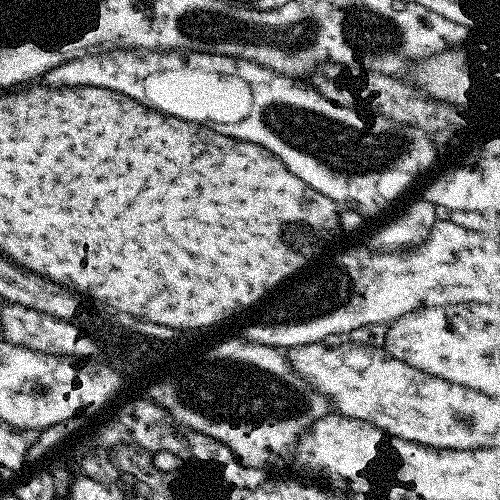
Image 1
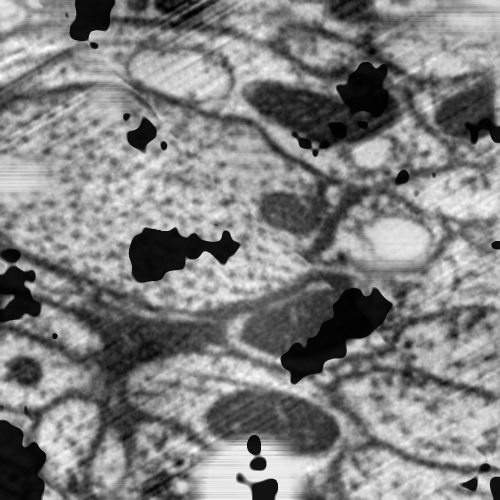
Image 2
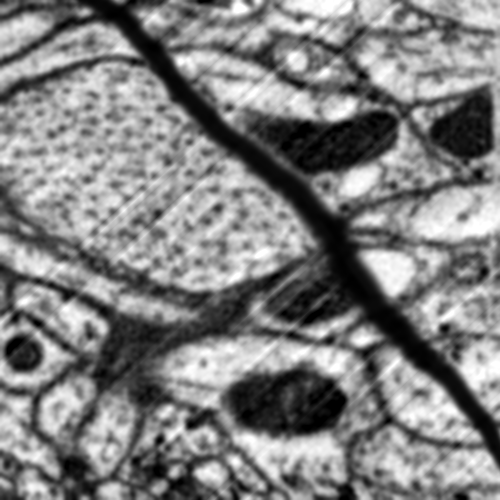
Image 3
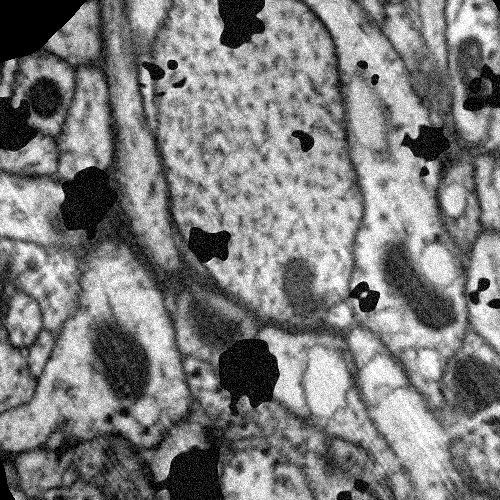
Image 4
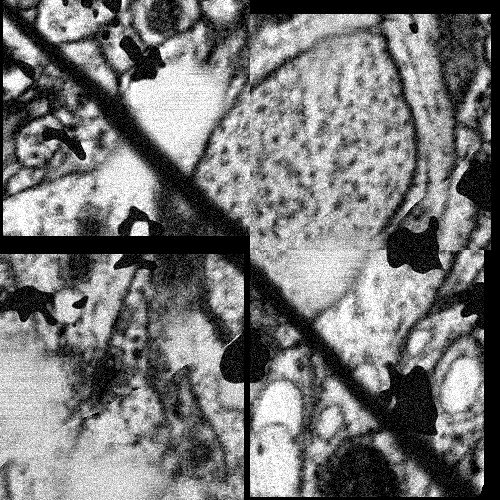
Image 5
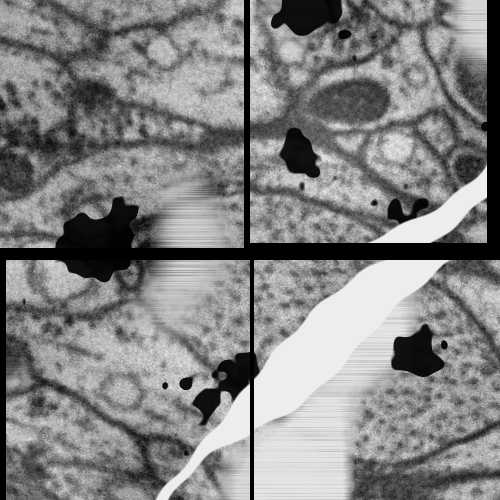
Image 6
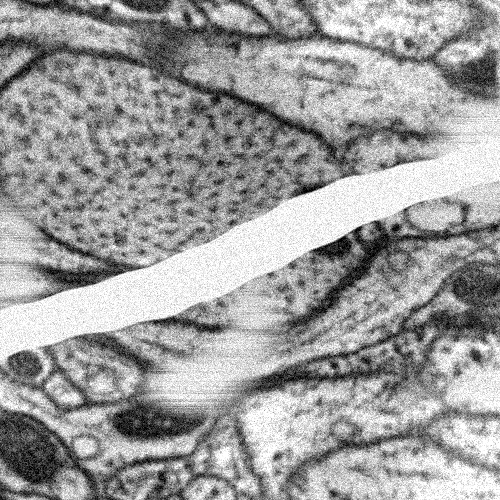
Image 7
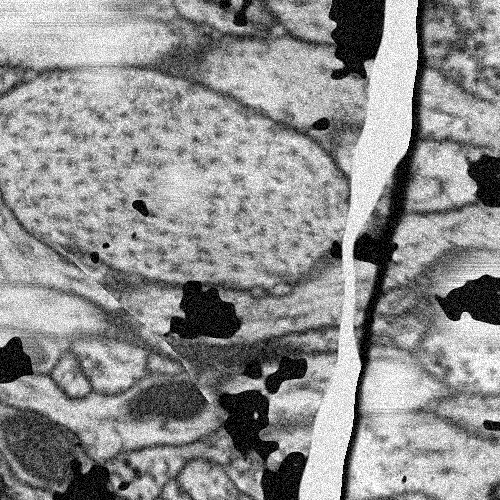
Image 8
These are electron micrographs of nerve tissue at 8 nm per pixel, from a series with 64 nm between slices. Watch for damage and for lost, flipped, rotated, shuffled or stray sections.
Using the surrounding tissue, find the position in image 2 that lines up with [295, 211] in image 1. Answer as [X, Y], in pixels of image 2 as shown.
[272, 184]

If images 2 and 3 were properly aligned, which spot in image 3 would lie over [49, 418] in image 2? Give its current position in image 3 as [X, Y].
[45, 404]

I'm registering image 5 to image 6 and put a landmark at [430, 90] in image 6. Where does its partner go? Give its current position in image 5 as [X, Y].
[91, 50]

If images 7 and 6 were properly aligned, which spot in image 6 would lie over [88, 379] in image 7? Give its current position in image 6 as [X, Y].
[409, 150]

